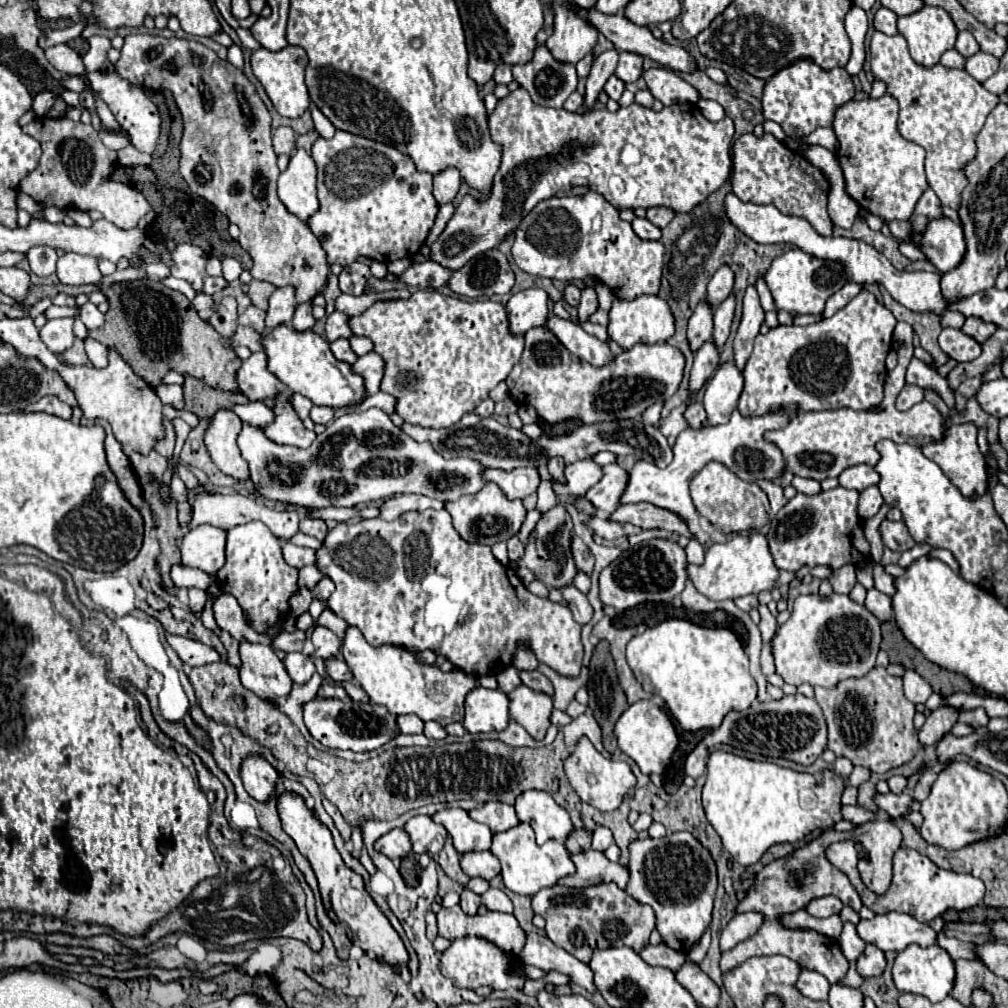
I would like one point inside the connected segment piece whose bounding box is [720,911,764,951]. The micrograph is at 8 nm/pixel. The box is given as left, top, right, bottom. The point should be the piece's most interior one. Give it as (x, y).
(744, 925)

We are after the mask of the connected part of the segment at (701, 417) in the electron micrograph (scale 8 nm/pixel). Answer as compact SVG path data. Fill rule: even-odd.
M690 403L688 407L686 407L686 419L688 419L688 423L690 423L690 427L692 429L702 429L702 427L706 427L706 411L704 411L704 407L702 407L702 403Z

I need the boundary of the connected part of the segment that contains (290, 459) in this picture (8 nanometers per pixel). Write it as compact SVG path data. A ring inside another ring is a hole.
M380 409L344 413L342 417L326 425L326 431L318 435L308 449L278 445L270 441L260 427L242 423L242 431L238 435L238 447L242 451L242 457L248 463L250 479L256 491L264 499L278 499L278 501L288 501L288 503L306 505L306 507L330 507L330 505L356 507L368 501L388 499L398 493L420 493L440 501L454 501L462 495L476 493L484 485L484 479L480 477L482 467L476 461L470 461L466 457L446 461L442 455L438 455L432 449L430 443L416 443L412 437L408 437Z

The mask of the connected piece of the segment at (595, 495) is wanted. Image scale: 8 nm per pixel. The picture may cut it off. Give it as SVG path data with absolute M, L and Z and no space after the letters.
M610 463L606 467L602 467L602 481L598 481L598 485L590 487L586 493L586 499L604 515L610 515L616 507L618 507L618 499L626 487L626 479L628 473L616 465Z

